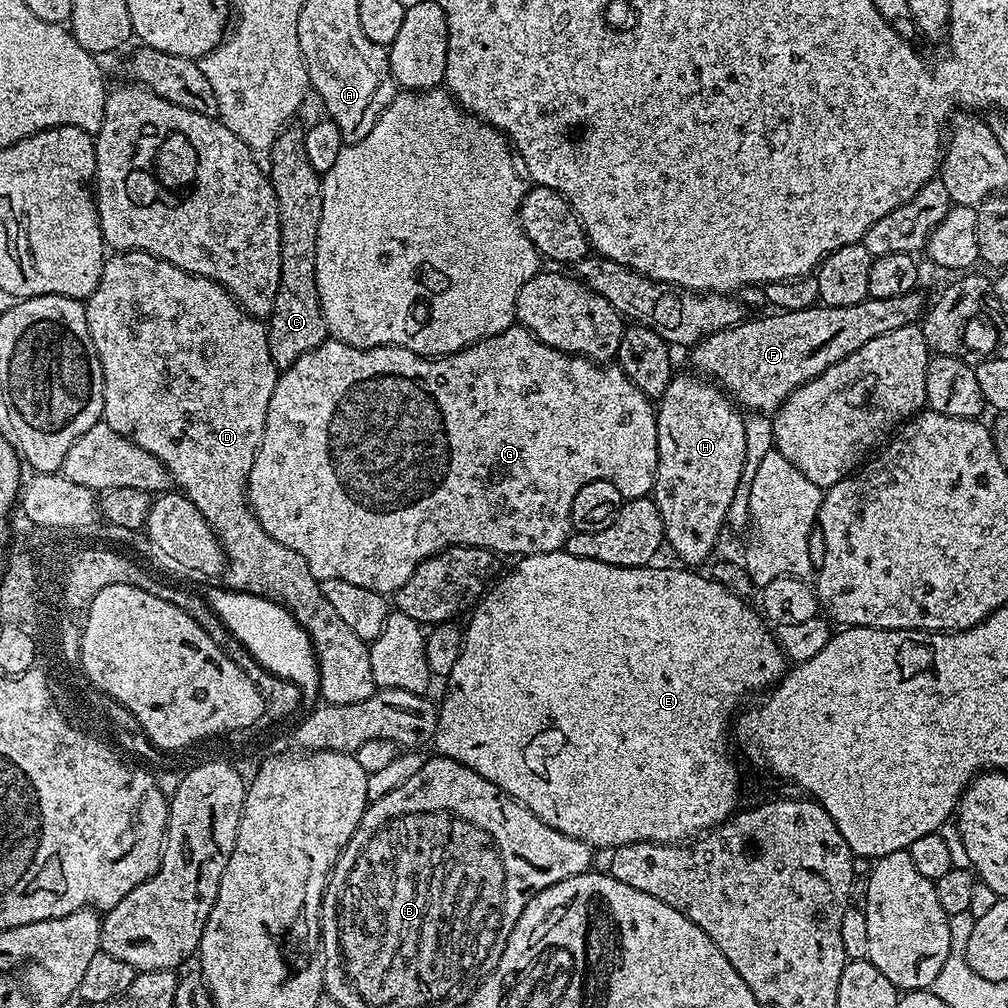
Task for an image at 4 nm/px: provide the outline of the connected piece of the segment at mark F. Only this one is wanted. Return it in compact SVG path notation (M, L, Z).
M923 291L898 294L898 298L869 298L854 306L813 306L793 312L773 311L761 320L745 318L739 324L691 345L692 364L701 377L715 382L741 409L772 414L784 399L830 366L874 338L902 326L916 324L926 308Z

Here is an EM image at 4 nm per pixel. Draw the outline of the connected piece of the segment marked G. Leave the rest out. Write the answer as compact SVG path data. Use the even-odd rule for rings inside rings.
M512 325L506 330L482 339L468 348L463 348L461 352L455 352L453 356L419 356L410 350L399 352L397 348L355 348L346 342L329 338L323 340L317 348L302 354L298 362L294 362L289 368L283 369L277 375L274 394L270 394L270 406L266 410L266 430L262 430L262 442L258 446L258 454L254 458L254 466L250 466L250 478L248 479L248 505L252 508L252 513L258 518L262 530L274 538L274 542L282 542L286 550L294 550L294 554L302 554L306 558L306 566L310 566L310 574L318 581L326 578L342 578L342 582L350 582L353 586L362 586L365 590L374 590L385 594L394 594L402 585L408 581L410 574L414 574L422 561L428 560L434 554L438 554L454 545L470 546L471 548L485 548L487 552L499 554L505 552L511 558L522 556L533 556L534 554L546 554L547 552L558 552L563 549L568 541L568 533L572 531L572 519L570 518L570 506L574 506L574 494L582 490L584 484L589 484L595 480L610 482L618 486L618 490L625 500L637 500L643 496L648 496L654 486L656 477L656 467L658 466L658 430L656 429L656 408L653 401L630 382L630 378L624 376L623 370L618 366L601 366L597 361L588 360L584 356L570 356L567 352L559 352L553 347L548 347L541 340L537 339L532 332L526 331L520 325Z

